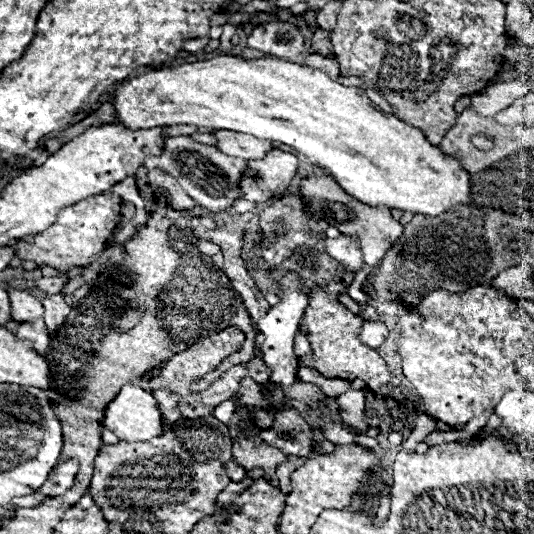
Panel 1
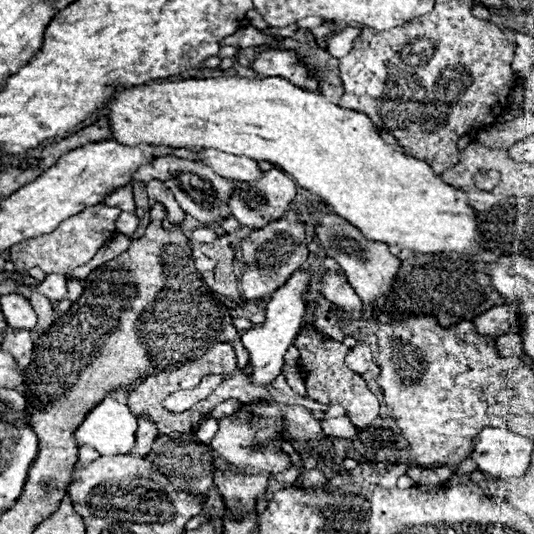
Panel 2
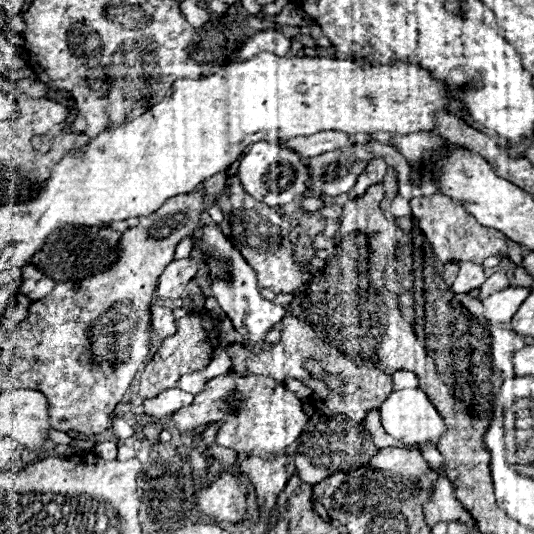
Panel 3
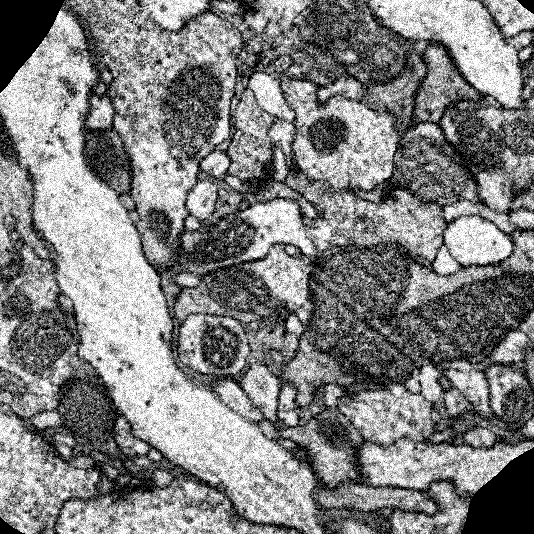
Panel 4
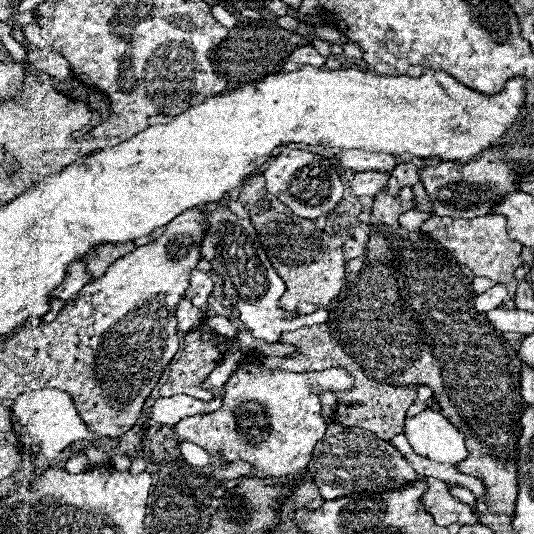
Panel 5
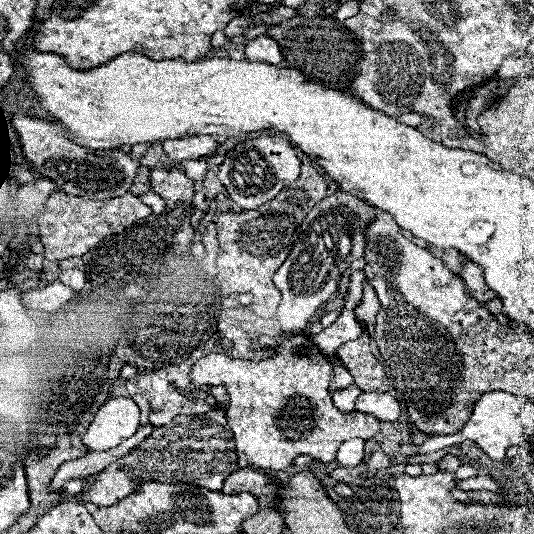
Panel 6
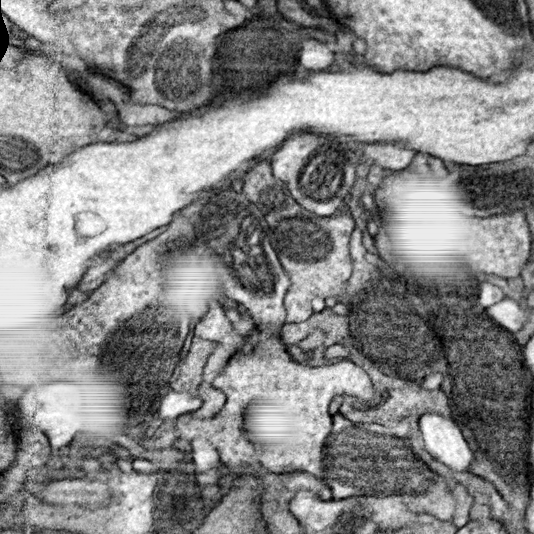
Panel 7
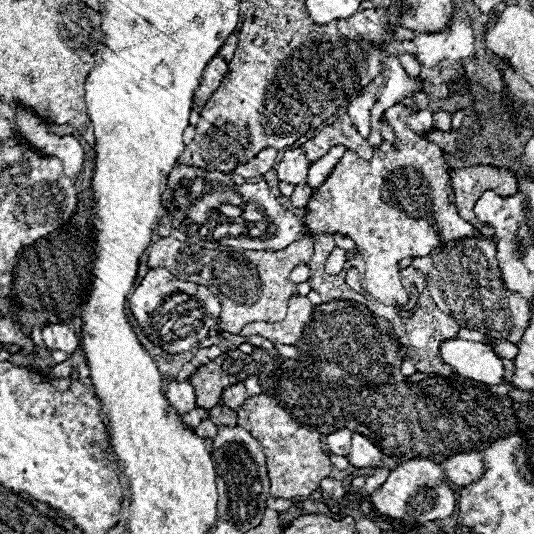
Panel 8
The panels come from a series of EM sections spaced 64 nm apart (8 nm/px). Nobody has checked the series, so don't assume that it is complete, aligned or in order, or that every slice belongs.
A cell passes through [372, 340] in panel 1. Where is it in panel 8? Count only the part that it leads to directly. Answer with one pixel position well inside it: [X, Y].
[263, 163]

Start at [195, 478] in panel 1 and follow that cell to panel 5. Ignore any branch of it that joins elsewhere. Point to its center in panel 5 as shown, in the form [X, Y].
[392, 525]

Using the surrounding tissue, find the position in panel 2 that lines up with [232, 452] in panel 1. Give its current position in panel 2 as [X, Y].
[211, 472]

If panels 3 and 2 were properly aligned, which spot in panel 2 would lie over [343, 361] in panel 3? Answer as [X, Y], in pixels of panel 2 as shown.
[176, 378]

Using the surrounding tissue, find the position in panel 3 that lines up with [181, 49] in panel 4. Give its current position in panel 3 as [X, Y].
[65, 385]

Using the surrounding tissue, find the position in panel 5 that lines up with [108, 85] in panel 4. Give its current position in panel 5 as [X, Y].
[52, 309]

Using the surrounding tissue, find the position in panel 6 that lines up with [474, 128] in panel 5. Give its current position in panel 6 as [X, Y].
[91, 109]

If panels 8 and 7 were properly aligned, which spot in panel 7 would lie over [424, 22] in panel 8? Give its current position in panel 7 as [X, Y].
[108, 491]

